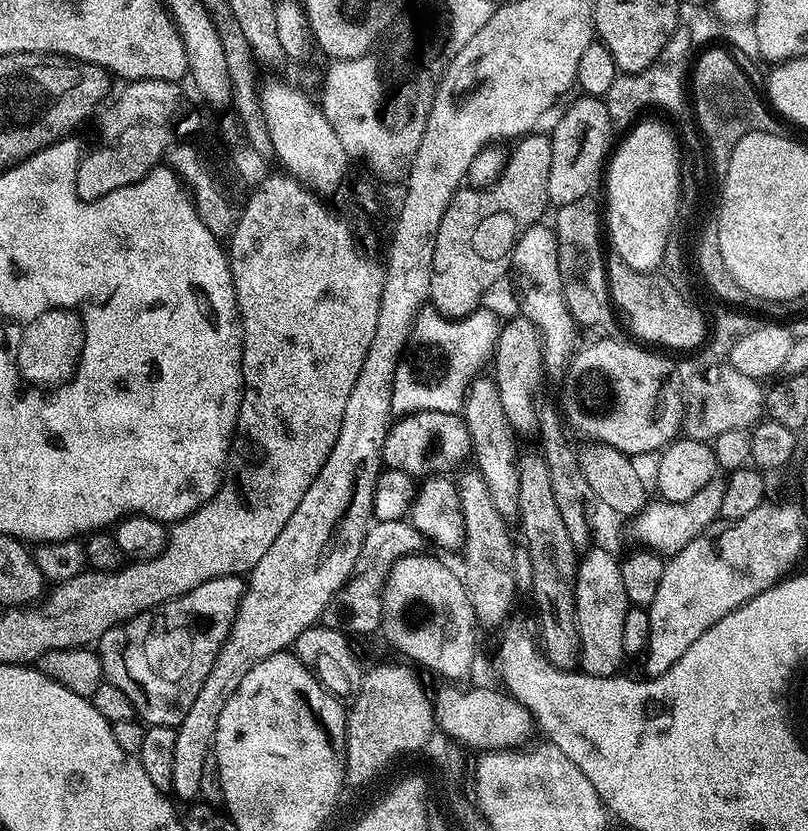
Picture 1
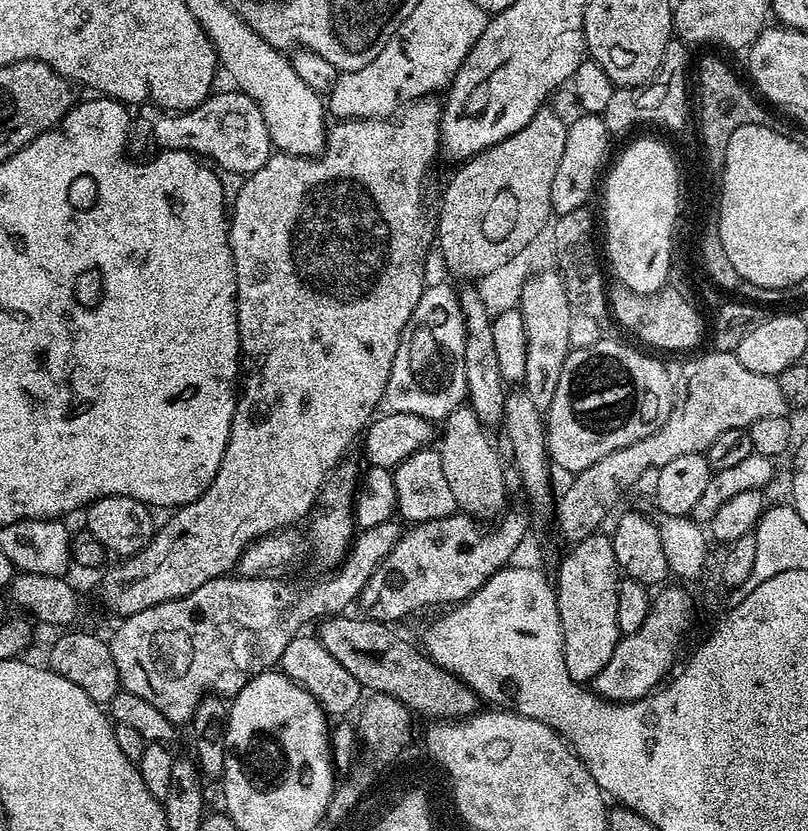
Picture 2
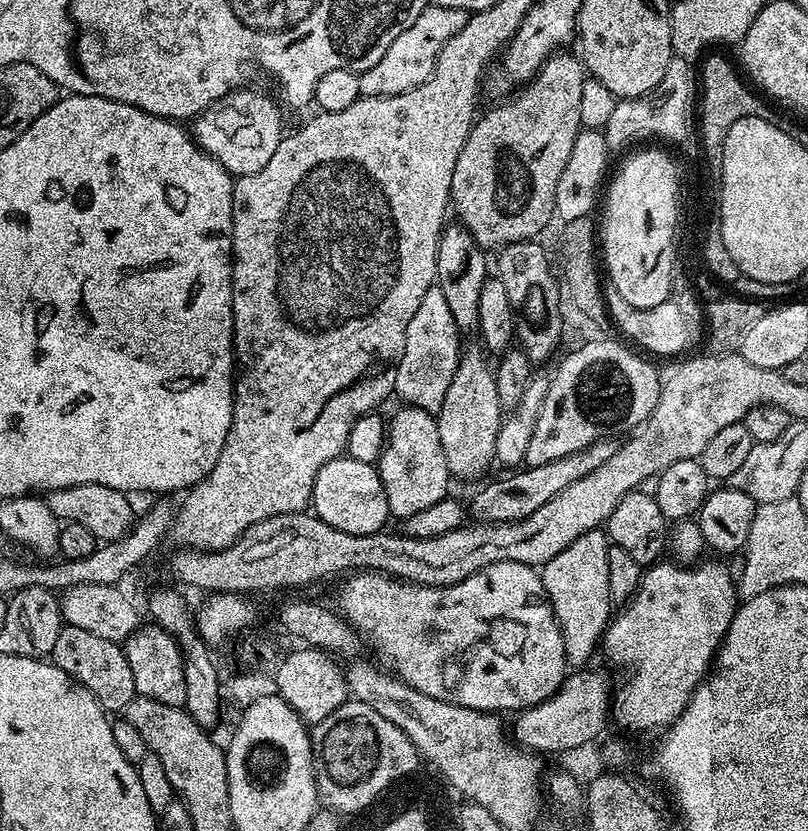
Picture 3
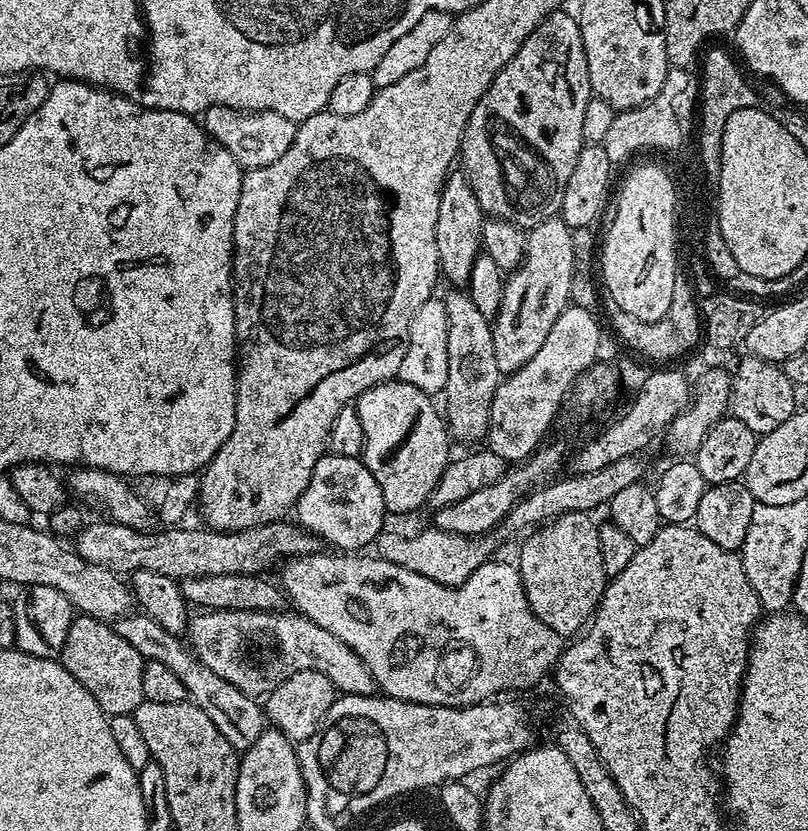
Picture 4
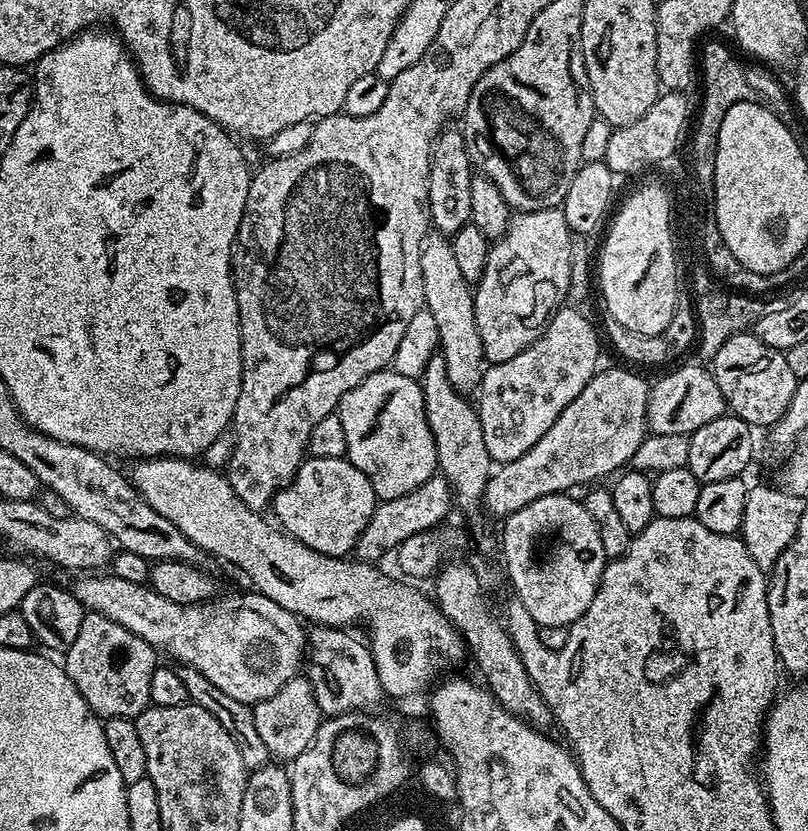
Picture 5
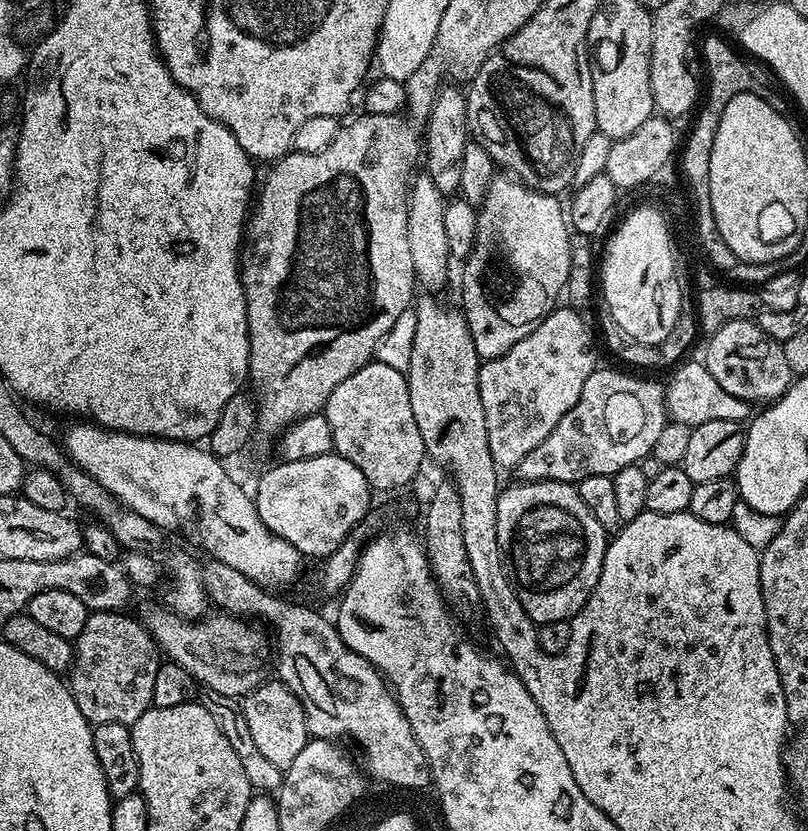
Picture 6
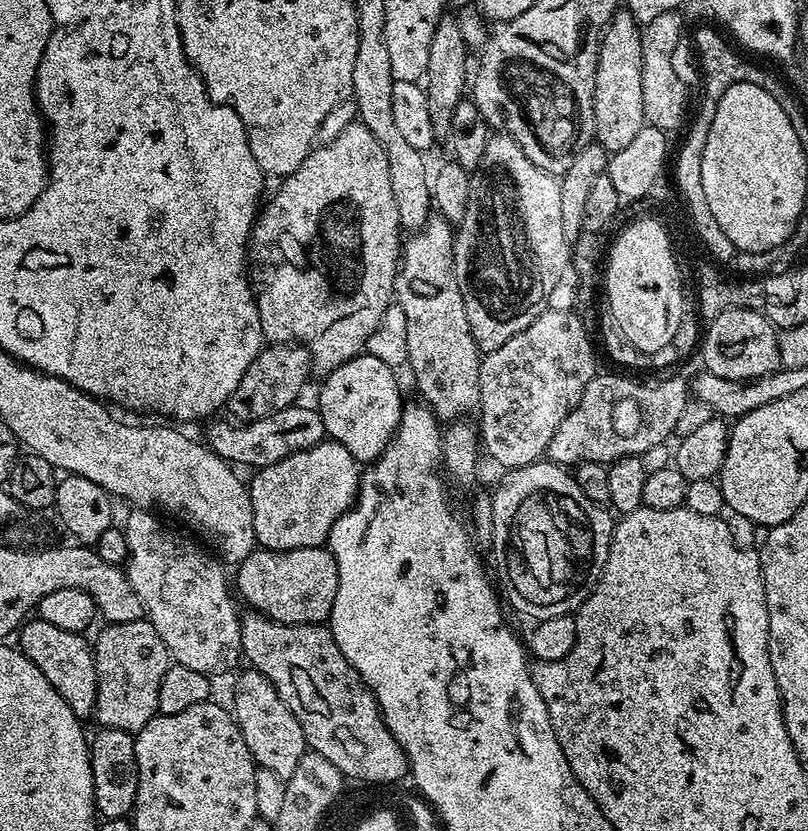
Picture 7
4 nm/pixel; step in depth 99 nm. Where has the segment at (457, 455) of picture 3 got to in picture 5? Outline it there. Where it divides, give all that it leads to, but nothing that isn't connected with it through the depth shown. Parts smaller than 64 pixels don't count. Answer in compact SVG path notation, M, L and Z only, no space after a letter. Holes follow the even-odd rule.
M436 230L429 231L424 237L420 253L424 302L430 314L434 314L434 323L440 331L439 351L446 362L446 372L458 391L465 394L475 393L484 377L486 361L482 338L478 334L478 322L474 322L473 285L468 284L466 278L462 278L462 270L454 258L449 237Z

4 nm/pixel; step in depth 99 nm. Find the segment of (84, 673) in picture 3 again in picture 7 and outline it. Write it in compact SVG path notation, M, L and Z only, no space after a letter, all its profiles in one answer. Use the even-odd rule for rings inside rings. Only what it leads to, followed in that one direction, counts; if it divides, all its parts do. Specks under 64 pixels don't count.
M148 618L121 624L108 624L94 636L96 654L96 710L94 720L100 728L137 733L158 715L158 686L170 663L167 646Z

